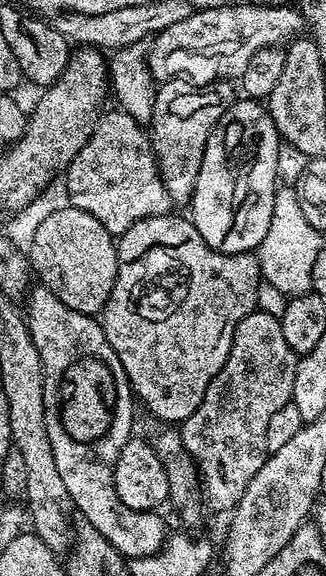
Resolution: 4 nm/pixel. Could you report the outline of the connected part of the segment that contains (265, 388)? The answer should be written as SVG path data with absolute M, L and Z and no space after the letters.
M256 310L237 322L225 366L209 382L201 406L181 425L184 449L195 462L201 477L201 495L210 511L212 508L215 512L230 513L249 482L253 482L253 474L267 460L265 434L269 418L281 406L292 403L296 363L295 351L285 342L280 317Z

